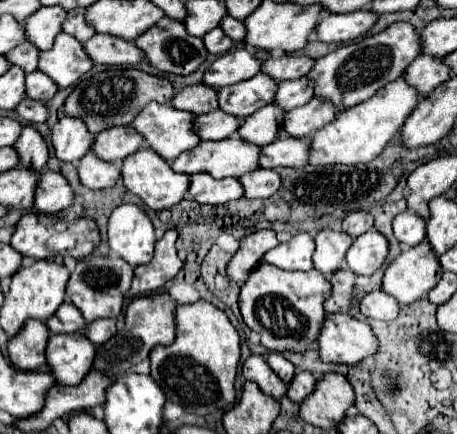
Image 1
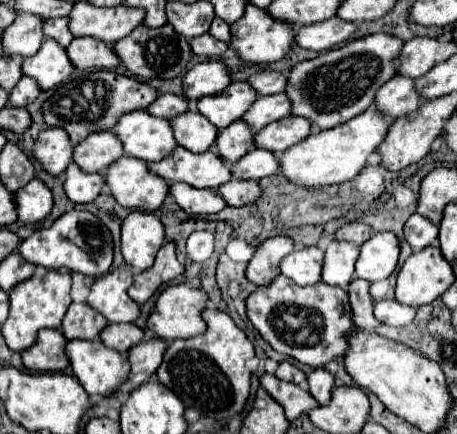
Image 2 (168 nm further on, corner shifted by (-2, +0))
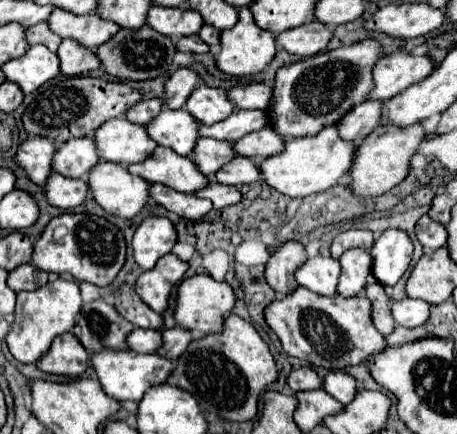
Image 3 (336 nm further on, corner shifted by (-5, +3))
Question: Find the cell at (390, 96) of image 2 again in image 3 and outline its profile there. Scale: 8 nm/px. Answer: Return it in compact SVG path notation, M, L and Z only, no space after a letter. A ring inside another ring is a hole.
M364 101L348 111L338 121L340 137L348 141L362 141L380 125L380 105L384 105L384 101Z

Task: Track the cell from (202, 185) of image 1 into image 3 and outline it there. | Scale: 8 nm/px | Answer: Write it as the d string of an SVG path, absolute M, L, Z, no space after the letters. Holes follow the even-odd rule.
M152 185L150 197L160 205L164 205L168 211L174 211L184 219L200 219L212 209L212 201L168 189L166 185Z

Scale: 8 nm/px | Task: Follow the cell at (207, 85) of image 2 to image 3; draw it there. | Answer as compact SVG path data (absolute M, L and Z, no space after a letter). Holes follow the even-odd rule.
M176 69L164 83L164 103L170 109L182 109L192 93L202 83L202 77L194 69Z

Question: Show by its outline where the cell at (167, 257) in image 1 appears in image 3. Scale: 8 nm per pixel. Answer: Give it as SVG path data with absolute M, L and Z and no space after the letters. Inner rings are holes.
M168 253L168 257L162 257L154 269L144 271L138 277L136 293L156 313L162 313L168 305L172 287L184 279L186 271L188 271L188 263L180 261L174 253Z

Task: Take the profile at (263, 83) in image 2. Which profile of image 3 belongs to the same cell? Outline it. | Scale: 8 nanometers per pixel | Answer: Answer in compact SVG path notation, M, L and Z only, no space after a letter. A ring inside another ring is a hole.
M248 83L236 85L228 91L236 109L266 109L272 101L272 83Z

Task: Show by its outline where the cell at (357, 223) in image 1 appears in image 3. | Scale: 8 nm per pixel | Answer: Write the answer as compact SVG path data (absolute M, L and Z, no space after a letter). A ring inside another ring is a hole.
M350 229L344 233L338 233L334 243L332 243L332 257L340 257L340 253L344 253L346 249L352 247L362 247L362 249L370 249L374 243L374 235L372 231L366 229Z

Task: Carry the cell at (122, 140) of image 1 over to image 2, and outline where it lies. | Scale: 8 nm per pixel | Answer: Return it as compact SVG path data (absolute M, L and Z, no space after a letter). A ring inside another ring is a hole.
M93 132L73 148L73 162L87 174L105 172L105 168L121 158L121 140L113 132Z

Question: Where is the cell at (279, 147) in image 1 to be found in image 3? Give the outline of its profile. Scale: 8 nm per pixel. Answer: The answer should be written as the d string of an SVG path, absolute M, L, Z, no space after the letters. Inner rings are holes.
M234 157L218 173L216 179L224 185L248 185L260 177L260 165L250 157Z

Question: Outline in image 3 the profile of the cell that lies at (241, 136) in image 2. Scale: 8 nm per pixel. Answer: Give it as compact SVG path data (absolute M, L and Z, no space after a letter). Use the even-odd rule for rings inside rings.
M204 137L198 139L194 153L192 153L192 159L196 161L198 169L202 173L206 173L208 177L216 175L216 171L222 165L226 165L232 157L236 157L236 153L232 153L232 143L216 141L216 139L204 139Z

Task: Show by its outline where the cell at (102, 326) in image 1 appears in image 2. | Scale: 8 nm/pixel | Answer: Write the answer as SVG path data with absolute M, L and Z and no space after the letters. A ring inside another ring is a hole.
M109 324L105 332L101 332L101 342L121 354L129 352L145 338L145 332L135 324Z

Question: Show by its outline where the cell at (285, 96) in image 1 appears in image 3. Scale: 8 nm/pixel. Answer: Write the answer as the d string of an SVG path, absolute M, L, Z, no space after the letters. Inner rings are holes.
M240 109L220 123L214 123L210 127L204 125L204 129L200 129L200 135L214 137L214 139L226 139L226 141L238 141L240 137L252 131L258 131L266 125L268 125L266 109Z

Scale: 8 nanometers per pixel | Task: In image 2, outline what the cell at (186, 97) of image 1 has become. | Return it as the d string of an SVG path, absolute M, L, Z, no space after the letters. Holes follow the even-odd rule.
M161 94L157 96L157 100L153 104L149 104L147 112L151 116L157 116L157 118L167 118L171 120L173 116L179 116L183 112L187 112L187 100L183 96L175 96L175 94Z

